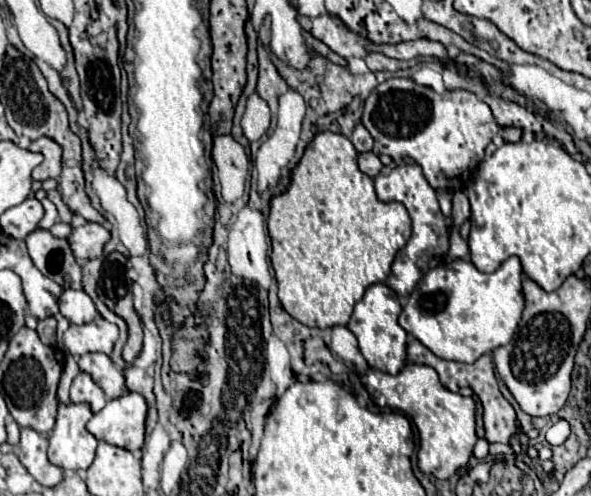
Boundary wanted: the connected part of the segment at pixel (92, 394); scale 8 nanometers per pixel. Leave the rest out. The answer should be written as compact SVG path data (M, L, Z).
M78 373L70 387L70 401L72 403L88 403L92 413L98 413L106 405L106 397L102 389L92 381L90 375Z

